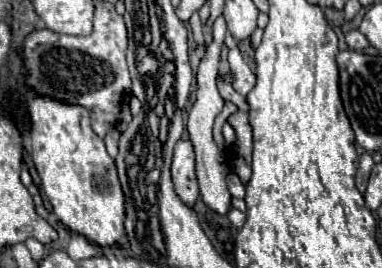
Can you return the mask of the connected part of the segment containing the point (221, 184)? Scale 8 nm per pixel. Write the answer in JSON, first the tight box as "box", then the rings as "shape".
{"box":[188,18,230,216],"shape":[[[216,18],[214,24],[212,24],[212,30],[214,30],[214,40],[212,40],[212,44],[208,44],[206,54],[204,54],[204,58],[202,58],[202,62],[198,66],[198,74],[196,74],[196,80],[198,80],[198,100],[190,108],[188,132],[190,132],[190,142],[192,142],[194,152],[196,152],[196,174],[198,174],[200,194],[204,194],[204,204],[210,210],[226,216],[226,212],[230,210],[230,192],[228,192],[228,186],[226,186],[226,160],[220,156],[218,146],[216,146],[216,142],[212,138],[214,118],[222,112],[222,106],[224,106],[224,100],[222,100],[222,96],[218,94],[218,88],[216,88],[218,58],[220,58],[220,48],[224,44],[224,36],[226,36],[226,22],[224,22],[224,18]]]}

